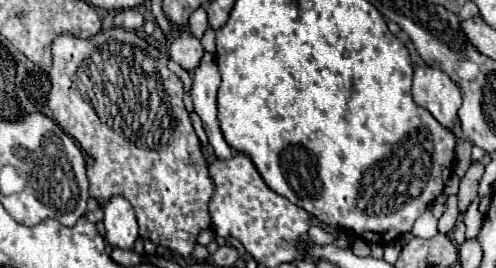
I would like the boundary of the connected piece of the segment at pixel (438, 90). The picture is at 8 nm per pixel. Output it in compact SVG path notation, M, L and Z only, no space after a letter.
M431 65L415 67L411 93L415 103L425 107L443 127L453 127L457 121L457 109L461 107L461 93L445 71Z

